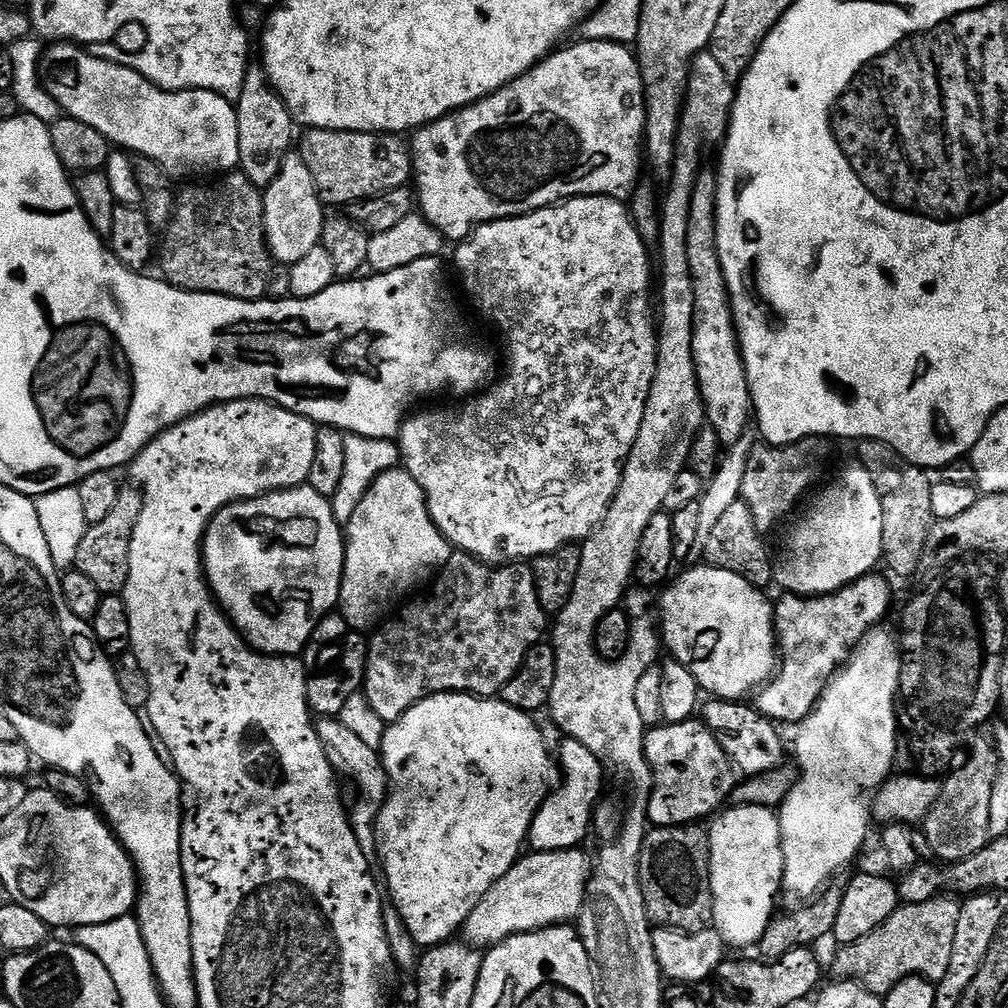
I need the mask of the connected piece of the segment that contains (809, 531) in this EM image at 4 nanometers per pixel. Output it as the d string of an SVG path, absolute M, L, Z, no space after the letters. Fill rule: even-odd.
M863 465L844 469L807 508L791 530L784 552L773 565L773 581L789 595L802 598L836 592L869 575L883 559L882 504Z

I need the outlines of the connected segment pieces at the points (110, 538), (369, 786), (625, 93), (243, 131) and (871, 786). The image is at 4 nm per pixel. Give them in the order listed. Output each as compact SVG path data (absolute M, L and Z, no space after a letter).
M121 487L118 502L114 502L110 515L102 518L102 522L91 525L82 538L82 546L78 546L75 571L91 578L101 594L123 593L130 574L130 538L134 534L134 526L138 526L138 514L142 514L144 505L141 489L131 487Z
M320 718L315 721L315 725L330 766L346 785L347 795L356 796L356 805L351 805L348 814L348 820L352 823L354 830L354 838L358 838L358 846L362 846L367 856L375 857L376 819L388 792L388 776L384 772L384 761L379 751L366 746L365 742L362 742L349 727L344 726L339 718Z
M581 39L580 44L572 44L561 47L559 50L547 56L539 64L535 64L526 74L522 74L514 82L510 82L502 90L498 90L494 94L490 94L486 98L482 98L477 104L469 104L467 108L461 108L459 112L452 112L448 116L438 118L434 122L430 122L423 128L415 129L414 135L410 140L410 147L412 150L412 170L414 173L414 192L418 197L419 211L432 223L434 227L440 231L441 236L448 242L459 242L465 240L473 230L480 227L482 224L489 224L492 220L508 220L512 216L527 216L529 212L537 212L543 208L550 208L553 204L559 204L565 200L573 200L575 196L608 196L612 200L621 202L627 201L632 193L638 187L640 176L640 160L642 164L642 153L645 151L644 146L644 127L646 126L646 110L644 109L644 83L640 77L640 61L631 47L616 44L613 40L586 40Z
M260 66L249 67L248 73L244 75L242 94L234 103L238 118L239 171L243 172L246 178L250 178L253 186L265 190L282 170L283 160L293 151L292 115Z
M877 626L872 629L872 631L867 632L860 641L859 644L856 645L855 648L852 649L852 655L848 657L847 660L844 661L843 664L840 665L839 668L836 669L835 676L829 680L828 684L824 688L824 693L820 695L820 701L814 706L812 713L806 717L802 723L795 725L794 732L796 732L796 768L800 771L800 777L793 779L791 781L790 787L788 789L788 796L784 799L783 804L779 805L778 815L780 817L780 833L782 834L782 854L784 855L784 882L782 885L783 895L786 897L789 896L790 899L796 900L792 902L807 902L817 896L820 895L821 892L824 891L826 885L833 879L831 878L835 872L840 872L844 867L847 866L848 863L851 862L852 859L855 858L856 855L860 852L860 847L864 844L864 839L868 836L868 820L871 821L873 819L872 815L872 801L877 792L880 791L880 788L883 786L884 781L889 779L893 775L894 769L892 769L892 763L896 760L896 732L898 736L898 697L900 694L900 657L902 655L901 645L898 643L897 637L896 640L891 636L890 633L884 629L884 626Z

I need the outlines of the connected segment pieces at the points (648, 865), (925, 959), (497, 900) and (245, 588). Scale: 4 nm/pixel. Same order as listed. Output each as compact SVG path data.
M699 823L652 828L640 851L640 885L648 919L662 928L697 932L712 924L708 828Z
M959 899L948 900L944 904L944 912L898 910L890 914L882 926L858 938L858 942L850 942L835 949L833 977L836 980L852 980L870 990L870 994L881 998L888 996L890 990L894 990L894 986L907 976L940 981L950 966L950 954L954 954L954 930L958 927L960 905Z
M579 847L558 849L553 852L529 851L521 855L516 864L486 894L482 894L482 902L474 906L470 918L466 918L462 929L463 943L469 948L487 950L500 944L506 938L517 936L523 932L536 932L539 928L555 928L575 921L584 905L584 889L586 877L590 872L590 860L583 856Z
M307 486L265 492L249 500L236 500L214 514L204 531L204 574L233 628L255 651L296 658L310 642L314 626L339 605L345 543L345 533L335 520L329 497Z

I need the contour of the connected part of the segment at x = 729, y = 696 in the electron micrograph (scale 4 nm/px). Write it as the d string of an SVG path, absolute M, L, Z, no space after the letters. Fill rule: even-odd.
M692 566L687 570L689 572L682 573L680 577L677 575L660 596L658 623L663 647L671 659L682 662L682 666L694 674L705 693L712 692L708 694L721 700L743 701L747 692L755 693L767 684L778 667L773 601L768 601L765 593L746 582L746 578L730 574L730 570L711 566Z

